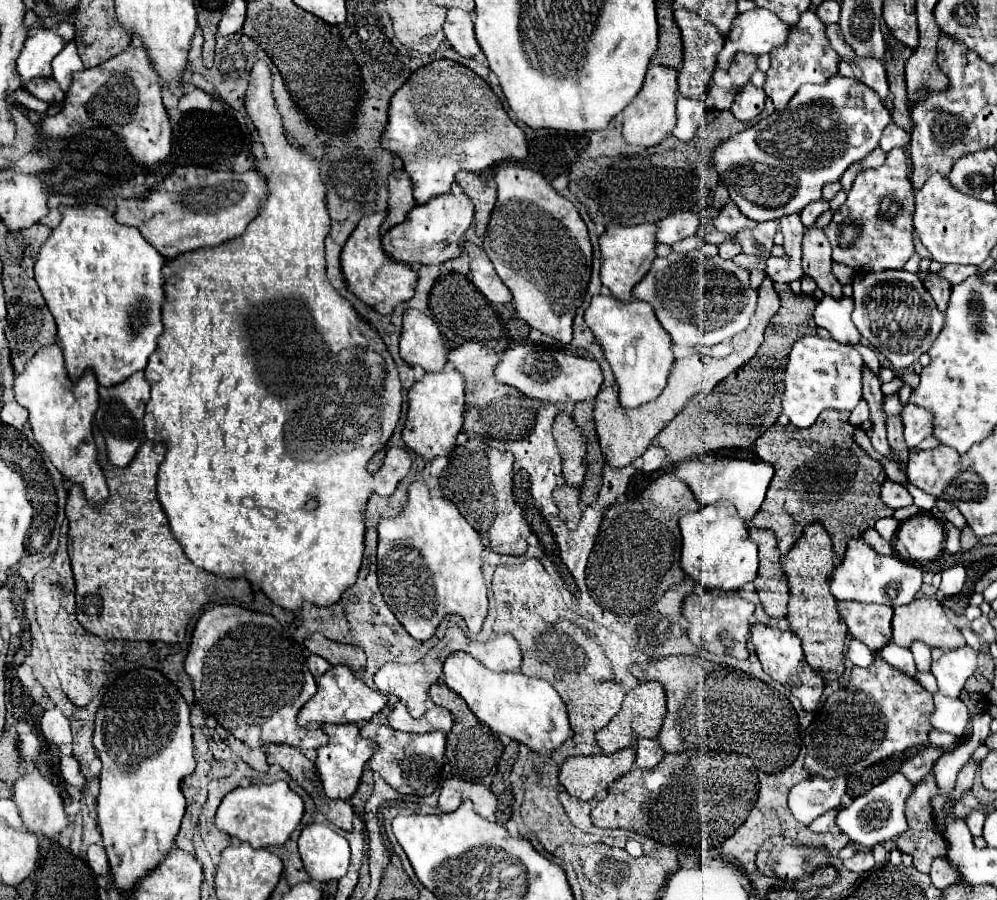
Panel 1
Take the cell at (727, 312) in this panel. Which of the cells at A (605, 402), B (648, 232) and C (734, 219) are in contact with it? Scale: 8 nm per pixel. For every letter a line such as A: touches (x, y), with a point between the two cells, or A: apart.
A: touches (751, 316)
B: touches (642, 278)
C: apart

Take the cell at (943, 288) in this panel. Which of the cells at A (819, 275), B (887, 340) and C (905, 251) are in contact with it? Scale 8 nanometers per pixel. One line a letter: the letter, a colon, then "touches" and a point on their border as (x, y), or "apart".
A: apart
B: touches (932, 297)
C: apart

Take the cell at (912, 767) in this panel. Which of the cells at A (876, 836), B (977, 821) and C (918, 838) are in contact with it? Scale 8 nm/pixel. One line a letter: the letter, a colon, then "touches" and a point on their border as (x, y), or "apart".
A: touches (904, 776)
B: apart
C: touches (923, 778)

